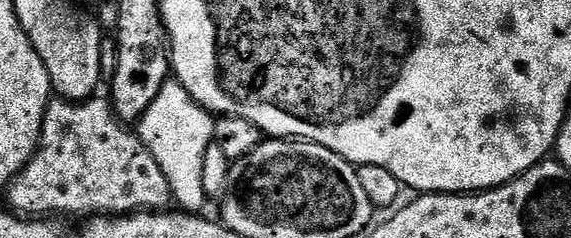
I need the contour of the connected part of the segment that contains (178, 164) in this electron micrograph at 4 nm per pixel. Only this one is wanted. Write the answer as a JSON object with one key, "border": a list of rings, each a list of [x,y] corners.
{"border":[[[166,80],[163,88],[159,88],[159,96],[155,96],[151,108],[147,108],[139,123],[141,142],[149,149],[151,156],[155,156],[155,164],[163,168],[163,176],[167,176],[167,184],[173,193],[173,202],[190,214],[201,214],[207,203],[207,196],[203,192],[203,156],[207,156],[207,148],[213,141],[214,121],[214,115],[204,110],[185,88],[175,80]]]}

